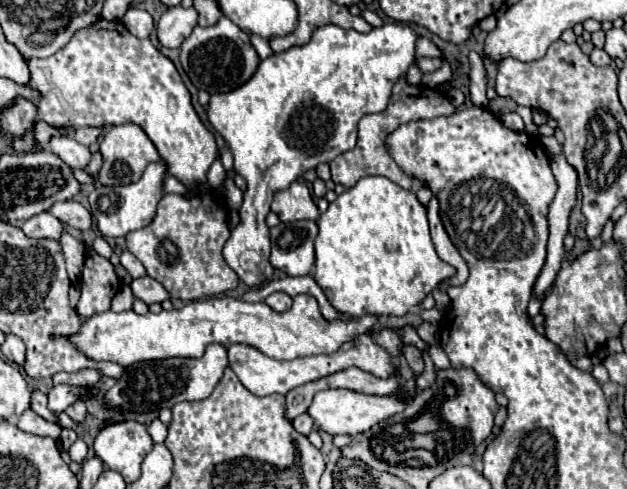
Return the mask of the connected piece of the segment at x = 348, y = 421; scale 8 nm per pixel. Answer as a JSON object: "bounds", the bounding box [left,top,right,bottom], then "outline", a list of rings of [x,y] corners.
{"bounds":[308,389,406,435],"outline":[[[326,389],[316,393],[316,399],[312,401],[312,407],[308,409],[308,413],[312,415],[314,423],[330,435],[342,435],[342,433],[358,435],[404,409],[406,409],[406,397],[398,397],[396,393],[380,397],[380,395],[366,395],[350,389]]]}

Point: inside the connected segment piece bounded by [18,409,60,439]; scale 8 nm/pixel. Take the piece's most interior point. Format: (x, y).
(29, 422)

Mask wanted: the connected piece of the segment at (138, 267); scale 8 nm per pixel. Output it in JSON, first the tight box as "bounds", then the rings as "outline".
{"bounds":[120,251,146,279],"outline":[[[124,251],[122,255],[120,255],[120,263],[122,263],[122,267],[128,271],[128,275],[132,277],[132,279],[138,279],[138,277],[146,277],[146,271],[144,271],[144,265],[130,253],[130,251]]]}

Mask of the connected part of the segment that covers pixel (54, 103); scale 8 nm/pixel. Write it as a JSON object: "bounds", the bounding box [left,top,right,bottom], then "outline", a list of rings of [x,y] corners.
{"bounds":[30,19,220,191],"outline":[[[98,19],[92,27],[78,31],[70,43],[46,59],[30,59],[30,87],[36,87],[42,93],[42,101],[38,105],[38,115],[46,123],[54,127],[86,127],[86,125],[122,125],[134,123],[138,125],[158,149],[162,161],[168,165],[168,173],[184,183],[188,189],[200,187],[200,191],[210,191],[210,183],[206,179],[210,165],[220,157],[214,135],[200,123],[186,85],[182,83],[180,73],[174,63],[164,57],[148,39],[134,37],[120,21]]]}

